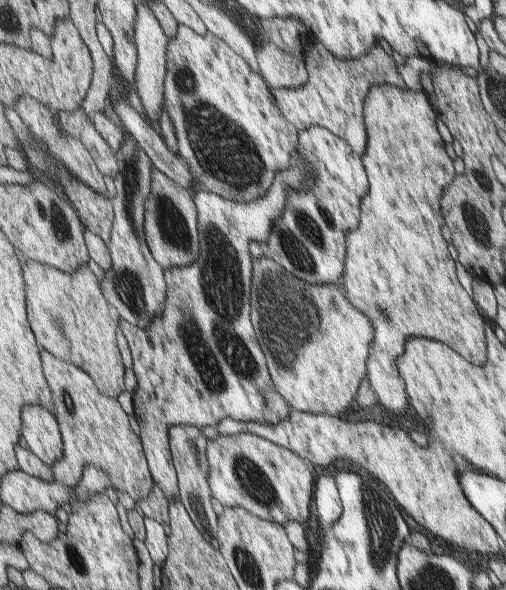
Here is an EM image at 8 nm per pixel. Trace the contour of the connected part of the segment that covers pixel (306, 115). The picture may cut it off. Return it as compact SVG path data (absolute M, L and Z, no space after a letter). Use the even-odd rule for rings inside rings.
M310 37L308 47L310 49L305 48L304 50L308 81L298 89L271 88L274 99L277 100L282 115L294 124L298 131L304 131L308 127L325 127L340 139L346 140L346 143L349 143L350 147L353 147L353 150L362 156L368 149L368 128L364 122L364 101L368 97L369 90L379 84L392 84L398 89L407 89L405 80L402 79L400 72L397 70L398 64L380 45L374 46L360 59L338 59L322 43L316 43L316 37Z

